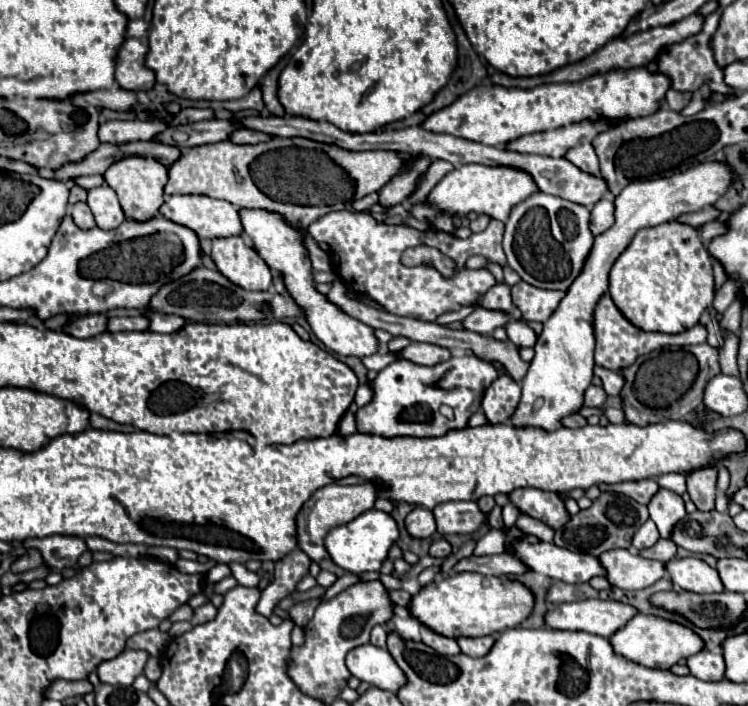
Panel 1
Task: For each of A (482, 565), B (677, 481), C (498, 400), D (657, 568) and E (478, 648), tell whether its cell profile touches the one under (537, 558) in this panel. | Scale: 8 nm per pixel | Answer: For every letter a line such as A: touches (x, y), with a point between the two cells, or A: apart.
A: touches (522, 561)
B: apart
C: apart
D: touches (603, 566)
E: apart

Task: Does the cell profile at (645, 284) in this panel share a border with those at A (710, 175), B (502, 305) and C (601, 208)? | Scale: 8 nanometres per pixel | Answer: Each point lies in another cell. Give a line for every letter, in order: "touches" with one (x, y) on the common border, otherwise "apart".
A: touches (629, 244)
B: apart
C: apart

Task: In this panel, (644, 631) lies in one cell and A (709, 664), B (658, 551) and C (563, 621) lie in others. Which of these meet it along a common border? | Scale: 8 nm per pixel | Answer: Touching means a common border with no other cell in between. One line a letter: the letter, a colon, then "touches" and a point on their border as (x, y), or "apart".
A: touches (695, 653)
B: apart
C: touches (622, 625)

